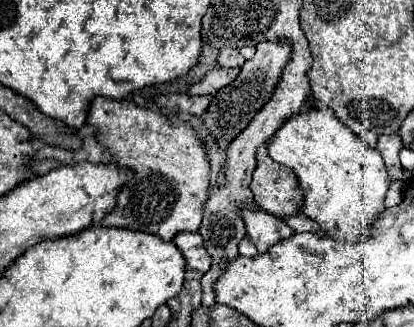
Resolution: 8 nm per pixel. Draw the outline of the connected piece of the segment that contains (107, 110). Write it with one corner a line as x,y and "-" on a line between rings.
95,97
87,111
87,125
95,131
95,137
111,153
118,165
129,169
133,179
129,179
117,193
117,205
109,211
101,225
143,231
159,235
163,241
171,241
181,231
197,231
201,225
201,209
209,197
209,161
199,137
193,133
189,123
177,119
175,115
161,115
133,101
115,101
107,97

